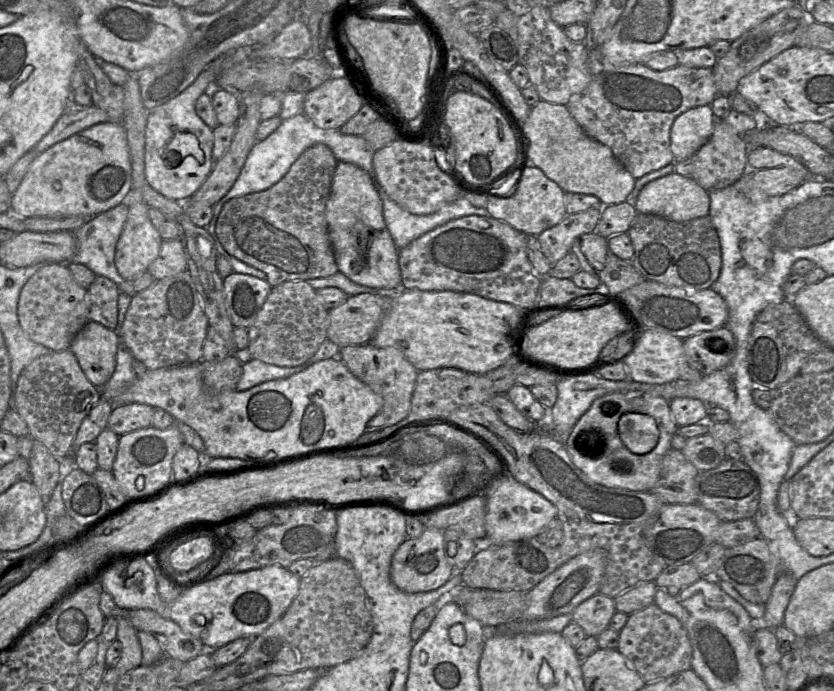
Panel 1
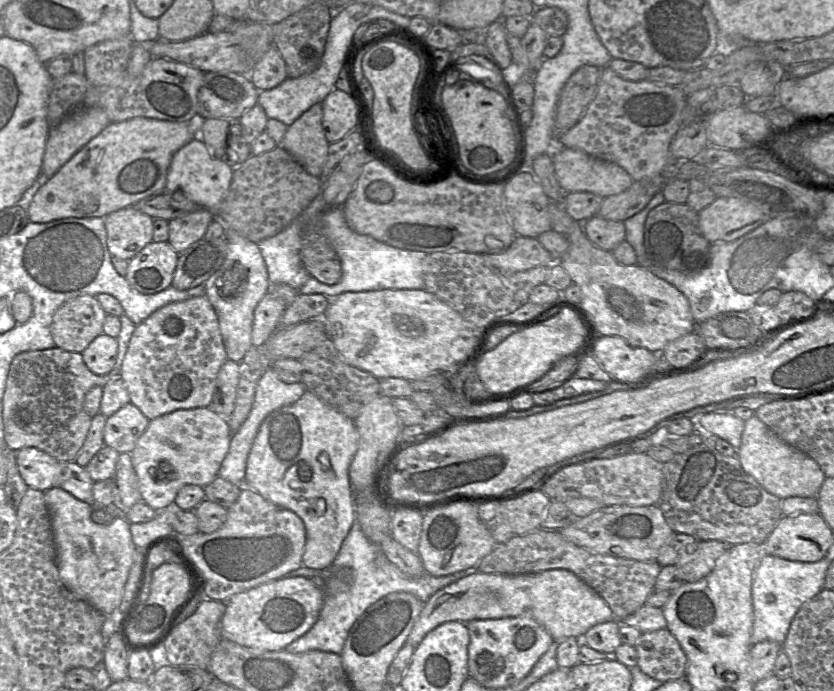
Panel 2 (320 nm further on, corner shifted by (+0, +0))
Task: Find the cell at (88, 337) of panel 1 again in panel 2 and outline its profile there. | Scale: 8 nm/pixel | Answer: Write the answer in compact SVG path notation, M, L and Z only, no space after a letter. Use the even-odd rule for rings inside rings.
M101 333L81 354L85 365L92 373L106 375L114 369L117 352L117 339Z

